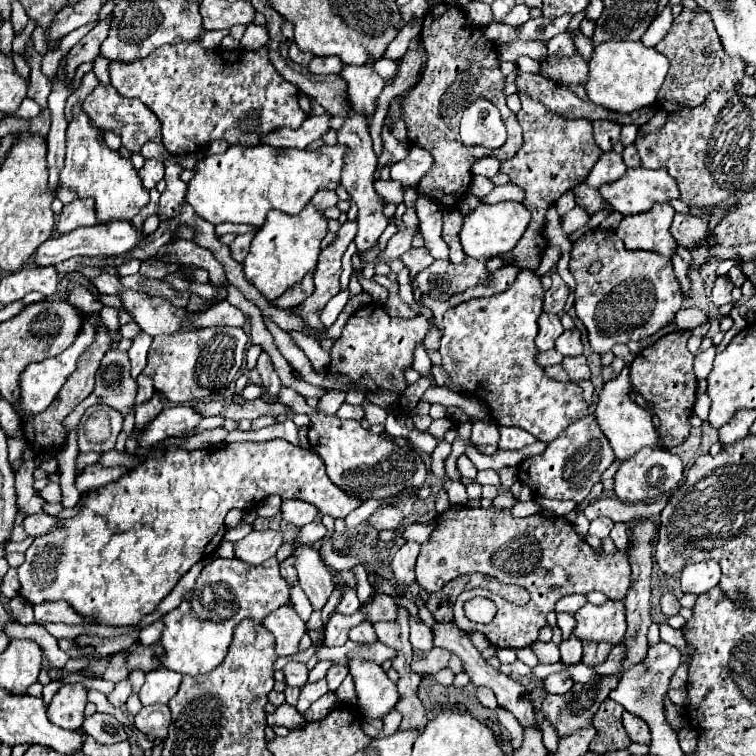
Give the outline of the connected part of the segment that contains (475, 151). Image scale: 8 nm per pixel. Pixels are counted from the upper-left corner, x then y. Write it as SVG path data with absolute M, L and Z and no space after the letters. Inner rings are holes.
M435 3L429 7L429 11L423 17L423 29L421 29L421 41L423 47L427 51L427 69L423 71L419 83L403 97L401 101L401 119L407 125L407 137L413 145L417 147L425 147L431 155L433 155L433 169L429 169L429 173L423 177L423 181L417 185L417 193L421 195L429 195L435 201L443 201L443 207L455 207L457 201L467 193L469 183L471 183L471 165L481 159L481 157L497 157L497 159L511 159L513 153L517 153L517 149L521 147L521 127L515 119L515 113L509 111L509 107L505 105L505 95L503 95L503 87L505 87L505 75L499 69L499 59L497 59L497 47L493 41L489 41L483 35L483 27L477 25L469 25L465 13L461 9L457 9L457 5L449 5L449 3ZM475 99L489 99L503 117L503 123L507 125L507 141L505 145L501 145L499 149L491 151L485 147L469 147L463 145L459 139L459 125L462 113L465 108L469 107Z

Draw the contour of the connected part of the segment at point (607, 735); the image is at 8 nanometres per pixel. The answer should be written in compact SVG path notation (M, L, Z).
M605 699L601 703L601 709L593 715L593 721L591 721L591 725L597 729L597 735L589 743L589 751L605 755L609 751L619 751L619 749L629 747L631 741L621 723L623 711L625 709L617 705L613 699Z

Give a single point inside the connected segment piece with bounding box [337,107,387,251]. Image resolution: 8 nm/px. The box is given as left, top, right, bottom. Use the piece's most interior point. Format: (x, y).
(360, 160)

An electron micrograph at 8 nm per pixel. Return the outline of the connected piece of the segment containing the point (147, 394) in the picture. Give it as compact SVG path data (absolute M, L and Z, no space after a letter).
M143 373L137 377L137 397L135 397L135 403L141 405L145 401L149 401L153 397L155 389L153 389L153 381L149 381L149 377L145 377Z

